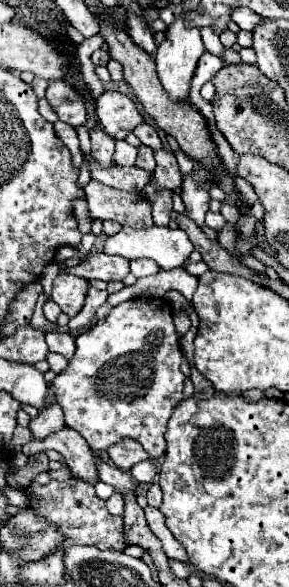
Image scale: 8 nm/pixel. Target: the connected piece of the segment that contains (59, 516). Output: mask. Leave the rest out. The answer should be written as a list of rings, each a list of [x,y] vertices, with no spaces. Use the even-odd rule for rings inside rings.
[[[71,477],[71,480],[51,480],[47,486],[31,484],[25,494],[29,496],[29,506],[51,524],[55,524],[63,534],[65,546],[73,544],[87,544],[97,546],[101,550],[123,550],[123,518],[111,516],[105,508],[105,502],[95,496],[95,488],[82,480]]]

